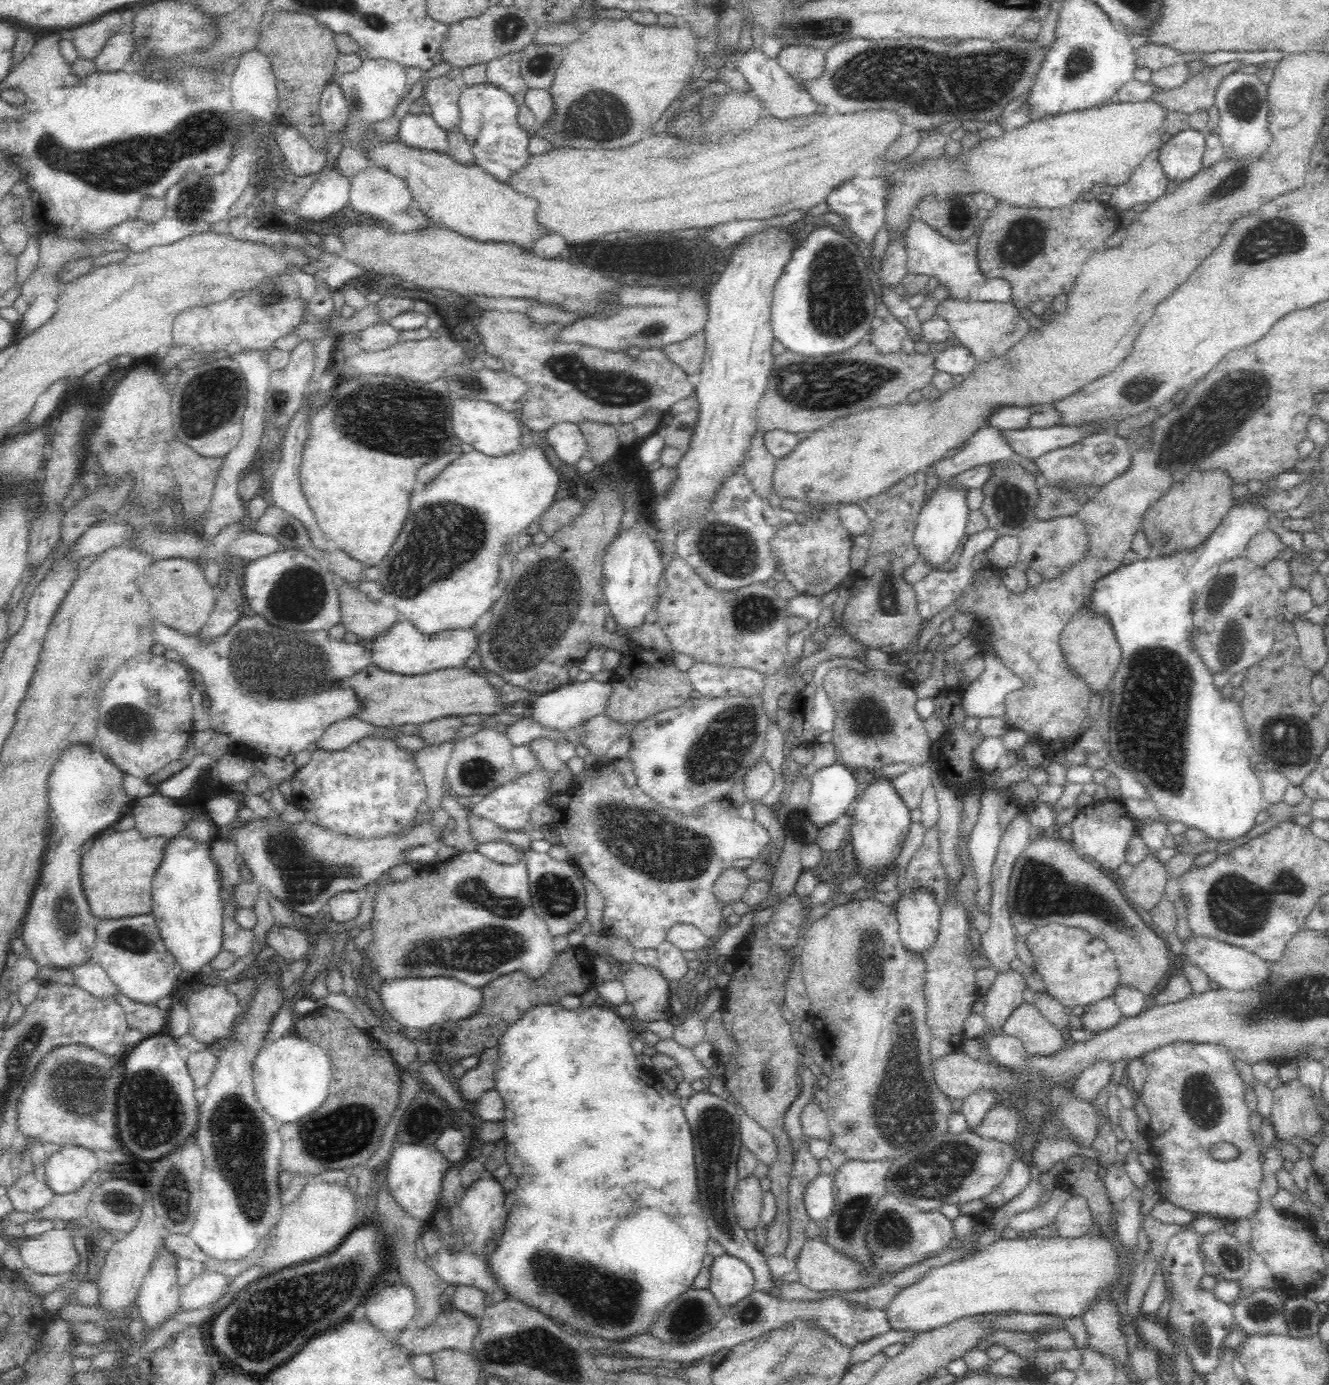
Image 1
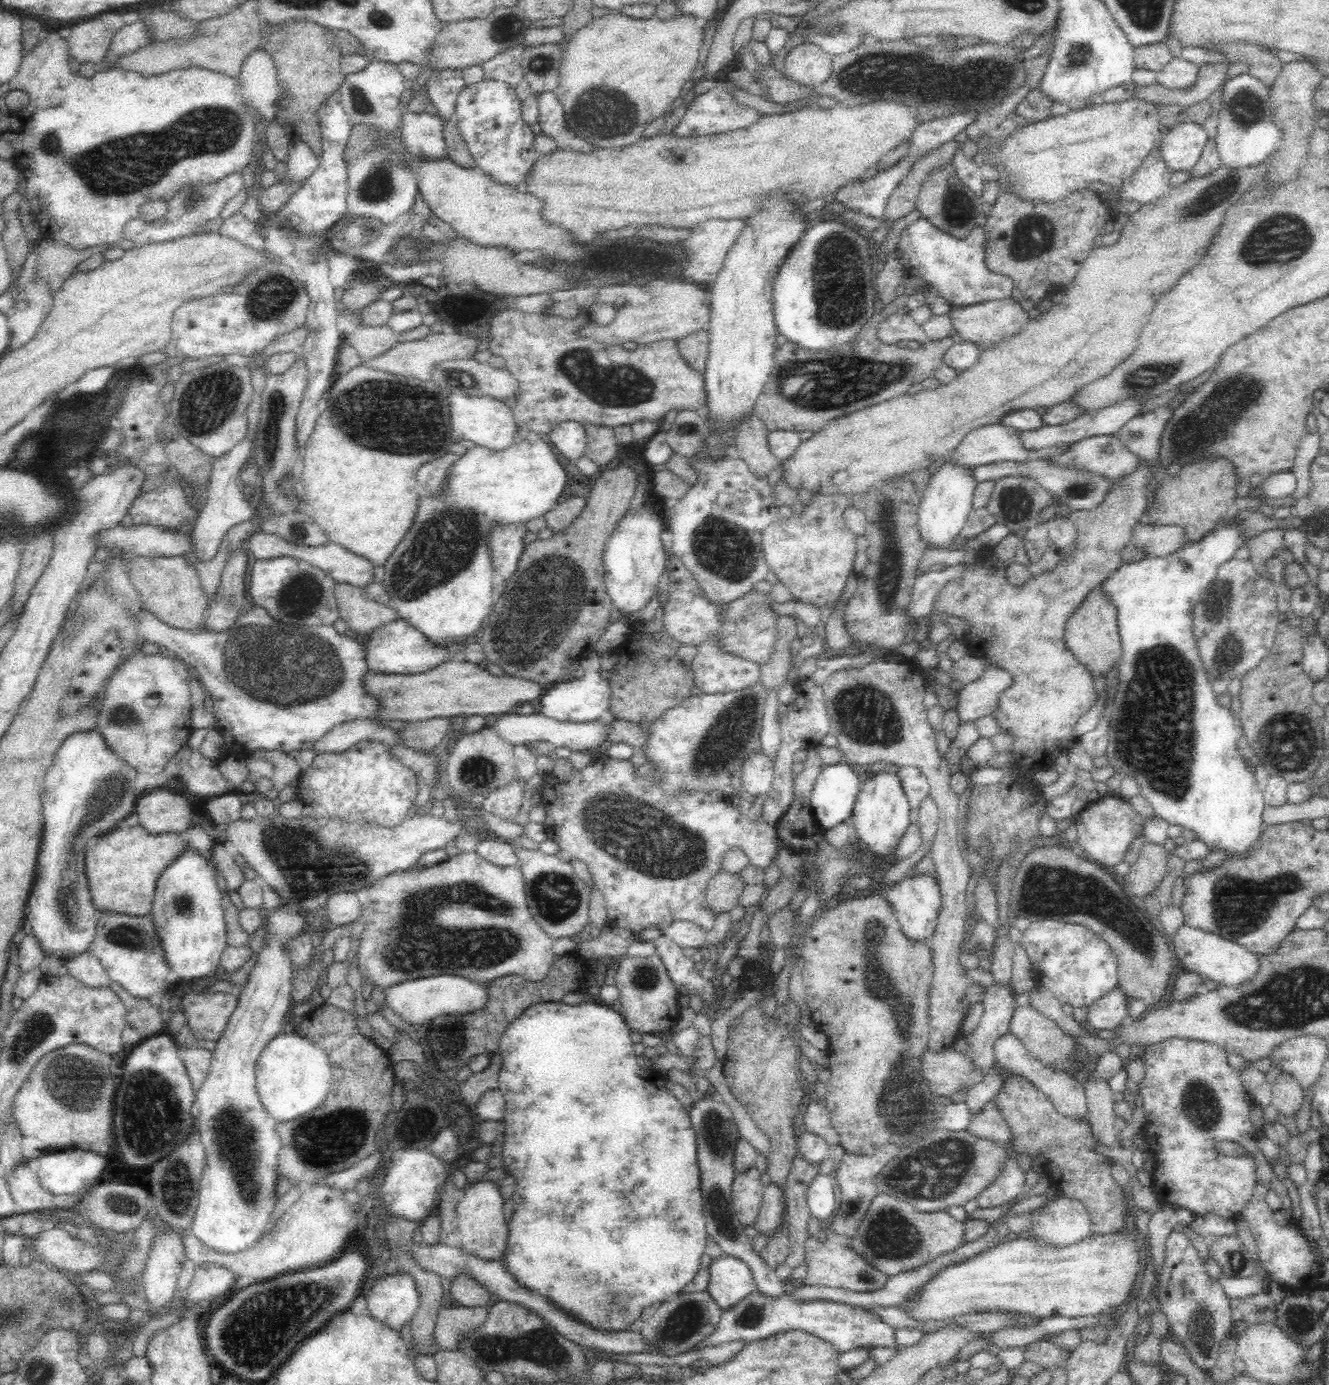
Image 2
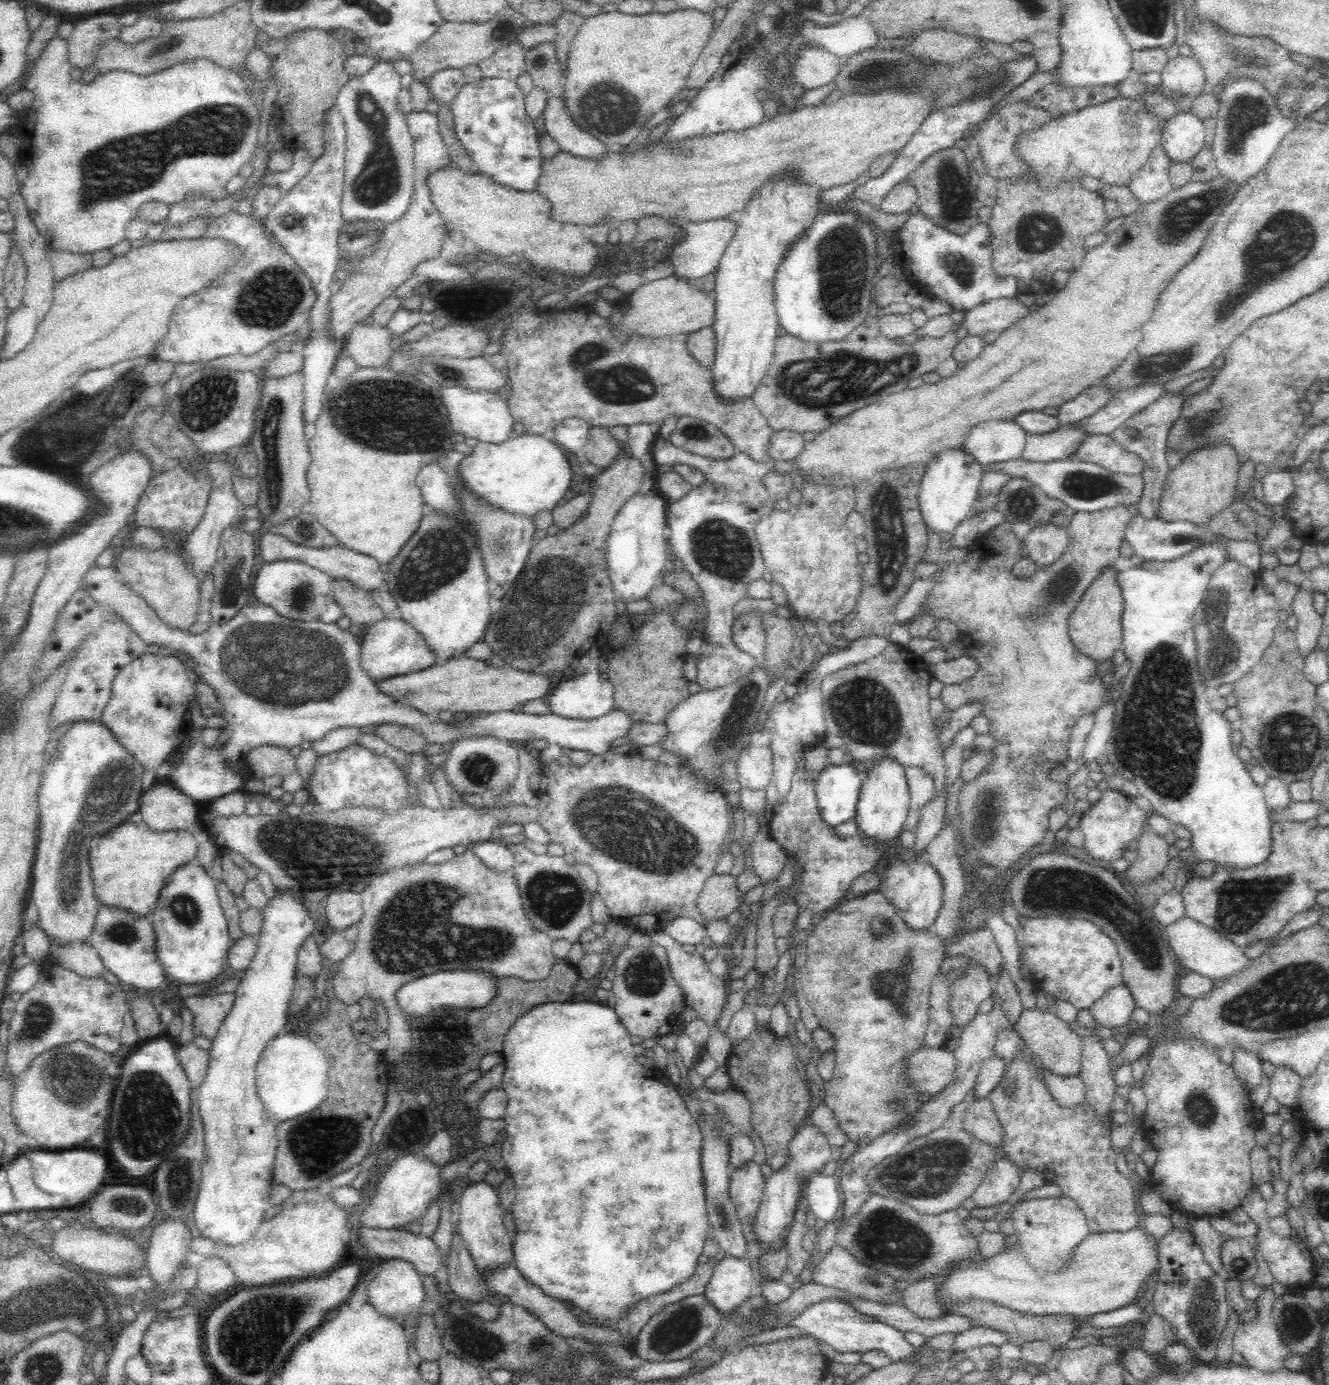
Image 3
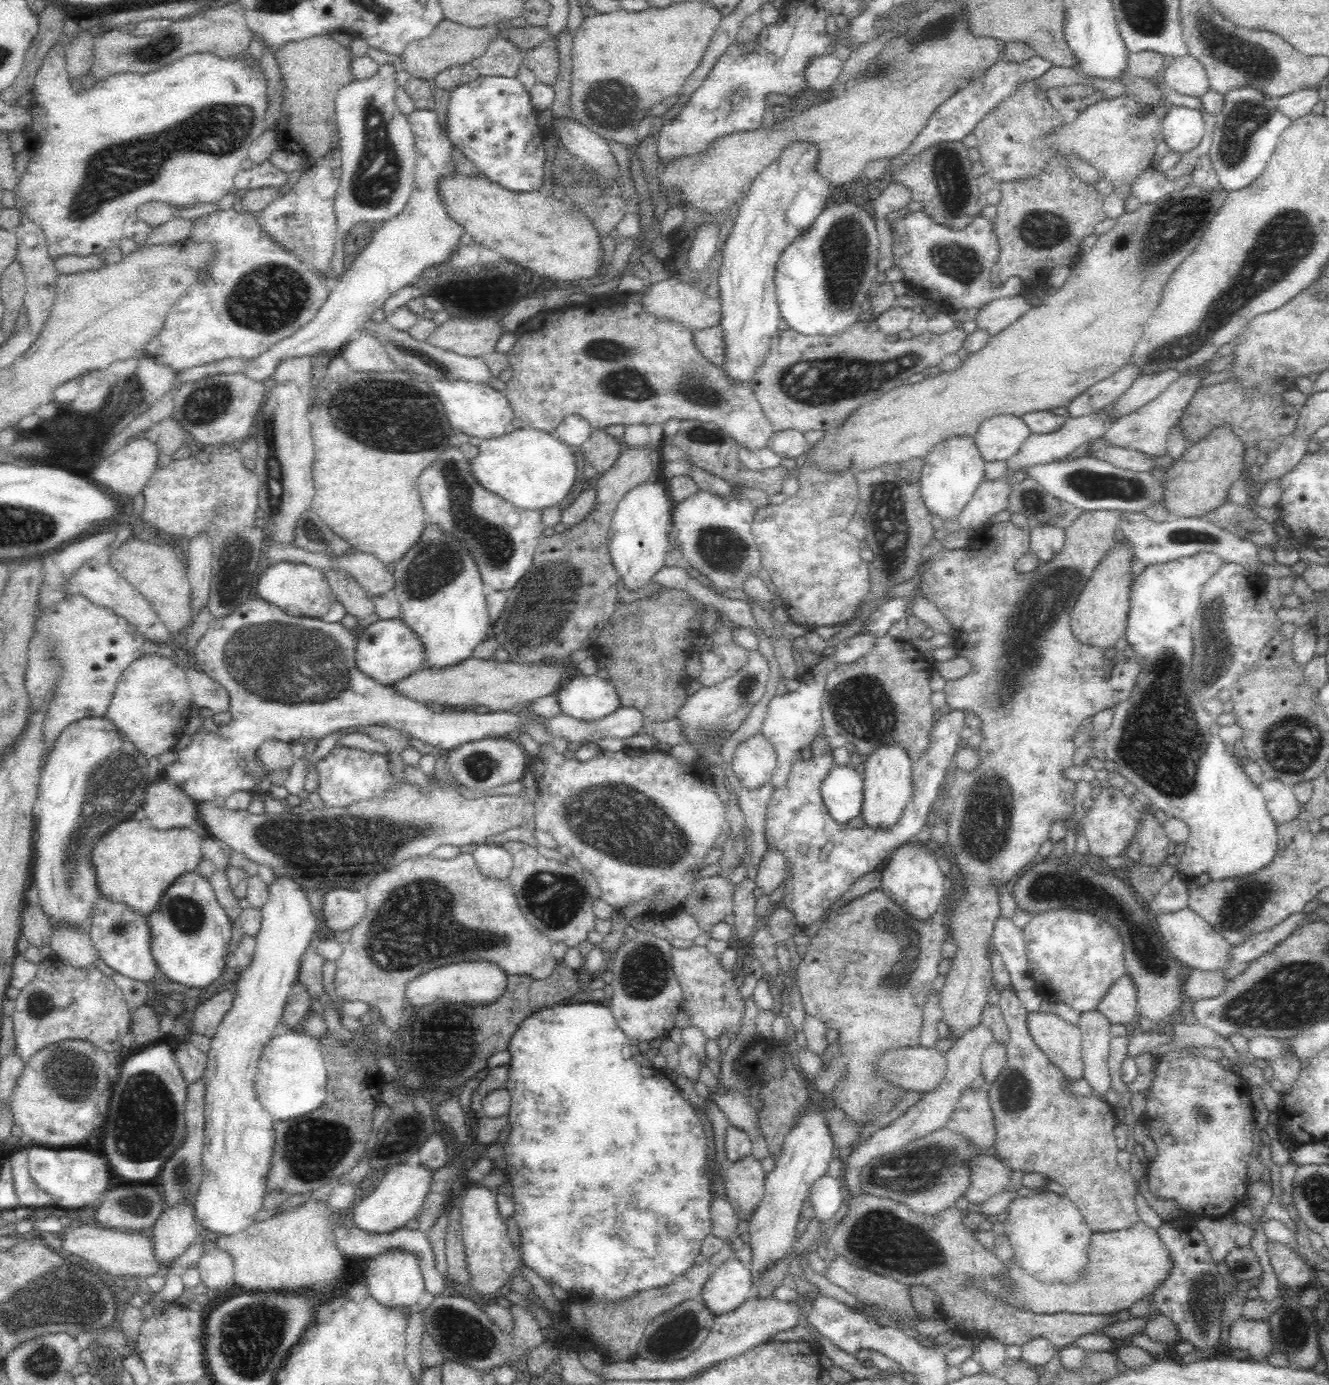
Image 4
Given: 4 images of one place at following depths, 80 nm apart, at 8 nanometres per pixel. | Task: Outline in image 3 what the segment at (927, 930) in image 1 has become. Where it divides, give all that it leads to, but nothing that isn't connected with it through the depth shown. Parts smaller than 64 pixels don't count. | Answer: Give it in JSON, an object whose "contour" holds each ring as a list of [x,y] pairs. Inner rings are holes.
{"contour":[[[912,857],[910,860],[906,860],[906,858],[890,860],[890,866],[882,874],[878,890],[884,893],[888,902],[897,909],[900,917],[917,930],[932,927],[938,911],[943,906],[942,877],[940,877],[938,869],[928,861],[928,858]]]}

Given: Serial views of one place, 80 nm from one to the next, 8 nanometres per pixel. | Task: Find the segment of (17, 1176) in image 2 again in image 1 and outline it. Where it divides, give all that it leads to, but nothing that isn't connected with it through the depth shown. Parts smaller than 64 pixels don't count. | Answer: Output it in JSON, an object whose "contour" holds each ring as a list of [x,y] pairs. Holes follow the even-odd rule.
{"contour":[[[27,1171],[14,1180],[10,1188],[7,1188],[8,1197],[14,1205],[16,1211],[34,1212],[44,1208],[52,1201],[52,1190],[38,1180],[40,1173],[38,1171]]]}

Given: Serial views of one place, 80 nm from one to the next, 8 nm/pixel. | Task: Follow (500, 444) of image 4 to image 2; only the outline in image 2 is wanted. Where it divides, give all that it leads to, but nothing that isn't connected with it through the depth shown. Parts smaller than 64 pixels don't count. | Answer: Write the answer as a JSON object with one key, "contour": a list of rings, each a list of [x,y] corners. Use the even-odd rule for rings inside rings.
{"contour":[[[529,436],[526,440],[517,438],[512,446],[504,450],[470,445],[470,450],[452,466],[447,487],[450,498],[444,502],[424,498],[424,502],[420,502],[420,512],[414,526],[396,548],[396,554],[392,554],[383,565],[388,572],[385,572],[381,584],[384,582],[383,587],[390,595],[392,608],[398,610],[398,618],[418,629],[430,644],[450,648],[477,640],[476,632],[480,632],[493,610],[492,565],[486,538],[488,526],[492,525],[492,520],[529,522],[555,508],[568,480],[564,466],[558,462],[558,453],[547,439],[541,440],[539,436]]]}

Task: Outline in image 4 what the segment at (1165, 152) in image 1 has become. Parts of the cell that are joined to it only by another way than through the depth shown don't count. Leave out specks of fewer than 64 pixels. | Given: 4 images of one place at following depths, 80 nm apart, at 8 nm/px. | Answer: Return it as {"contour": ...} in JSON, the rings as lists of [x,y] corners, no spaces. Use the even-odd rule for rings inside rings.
{"contour":[[[1172,106],[1161,120],[1162,135],[1170,149],[1186,153],[1192,150],[1205,133],[1202,110],[1188,106]]]}

